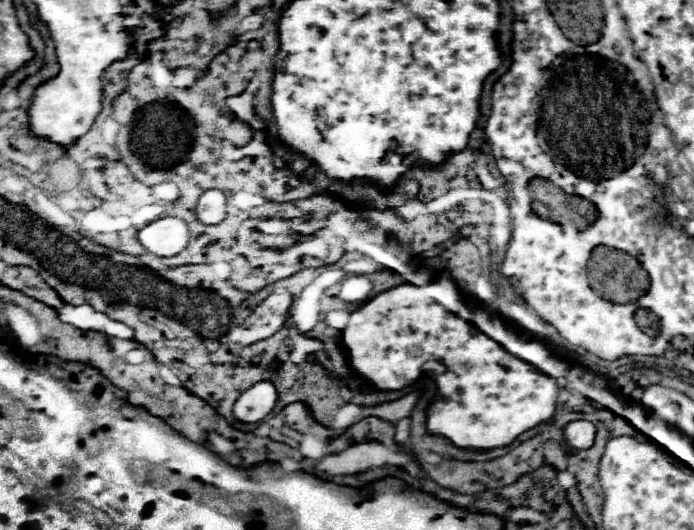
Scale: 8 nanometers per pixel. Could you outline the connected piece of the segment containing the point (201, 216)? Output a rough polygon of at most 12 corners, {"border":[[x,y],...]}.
{"border":[[220,189],[202,193],[196,217],[206,225],[226,217],[226,195]]}

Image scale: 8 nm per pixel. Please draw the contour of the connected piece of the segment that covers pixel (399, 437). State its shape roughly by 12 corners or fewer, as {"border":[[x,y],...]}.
{"border":[[410,419],[396,423],[396,443],[404,445],[410,435]]}

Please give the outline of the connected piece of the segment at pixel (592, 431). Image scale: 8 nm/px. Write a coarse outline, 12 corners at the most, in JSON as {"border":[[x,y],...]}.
{"border":[[587,420],[573,421],[564,437],[574,449],[592,447],[596,427]]}

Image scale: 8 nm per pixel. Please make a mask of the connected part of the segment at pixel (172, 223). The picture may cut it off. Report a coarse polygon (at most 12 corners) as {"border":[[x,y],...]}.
{"border":[[152,221],[138,233],[146,251],[172,257],[186,249],[186,221]]}

